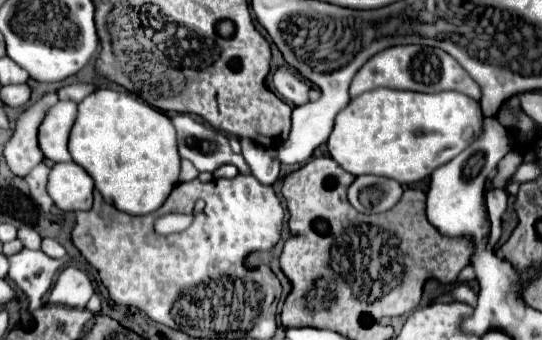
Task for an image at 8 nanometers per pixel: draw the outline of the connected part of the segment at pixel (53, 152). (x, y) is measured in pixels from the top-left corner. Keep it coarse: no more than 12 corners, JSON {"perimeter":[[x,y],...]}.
{"perimeter":[[57,102],[39,126],[39,148],[69,162],[67,136],[75,102]]}

